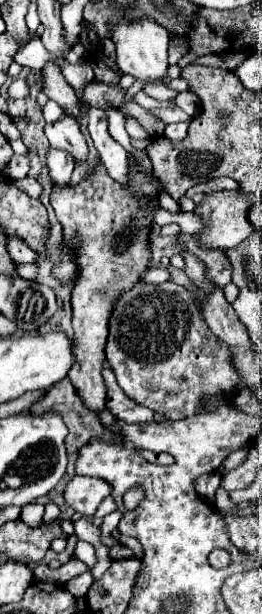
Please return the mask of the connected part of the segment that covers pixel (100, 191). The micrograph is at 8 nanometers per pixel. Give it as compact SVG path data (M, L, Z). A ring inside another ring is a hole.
M97 168L91 180L83 180L79 186L55 188L51 192L51 206L57 220L63 226L63 236L79 232L83 244L77 250L79 278L73 286L73 330L75 330L75 358L77 362L69 370L69 380L83 400L85 408L99 414L105 410L105 384L103 384L103 364L105 364L105 340L107 322L123 290L129 290L143 274L149 264L147 236L151 230L151 204L145 198L129 196L105 168Z

